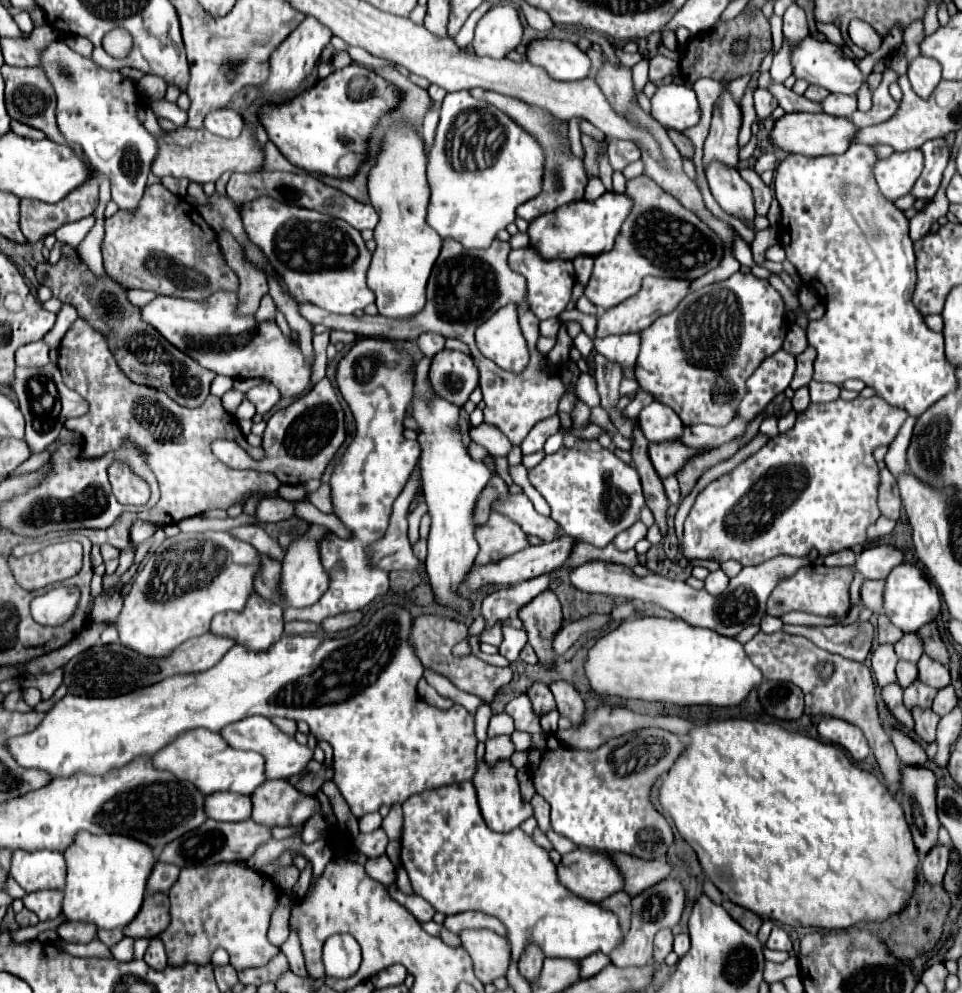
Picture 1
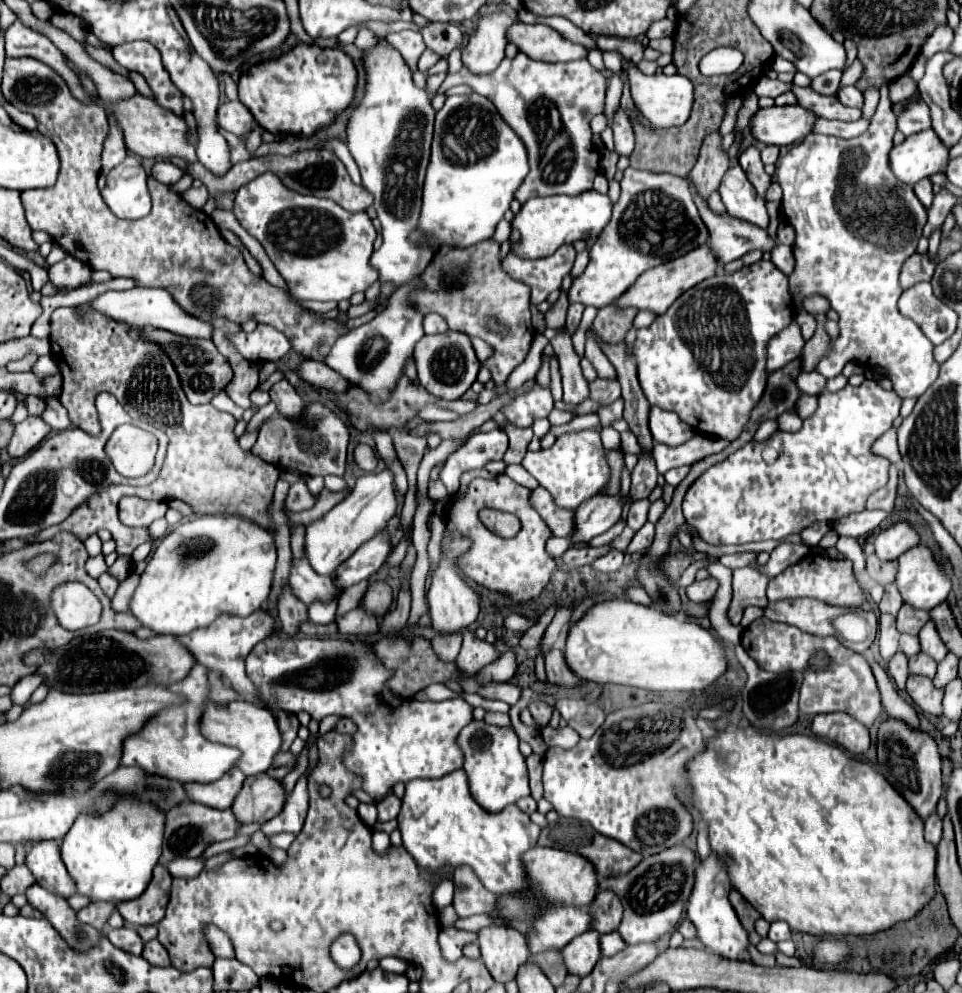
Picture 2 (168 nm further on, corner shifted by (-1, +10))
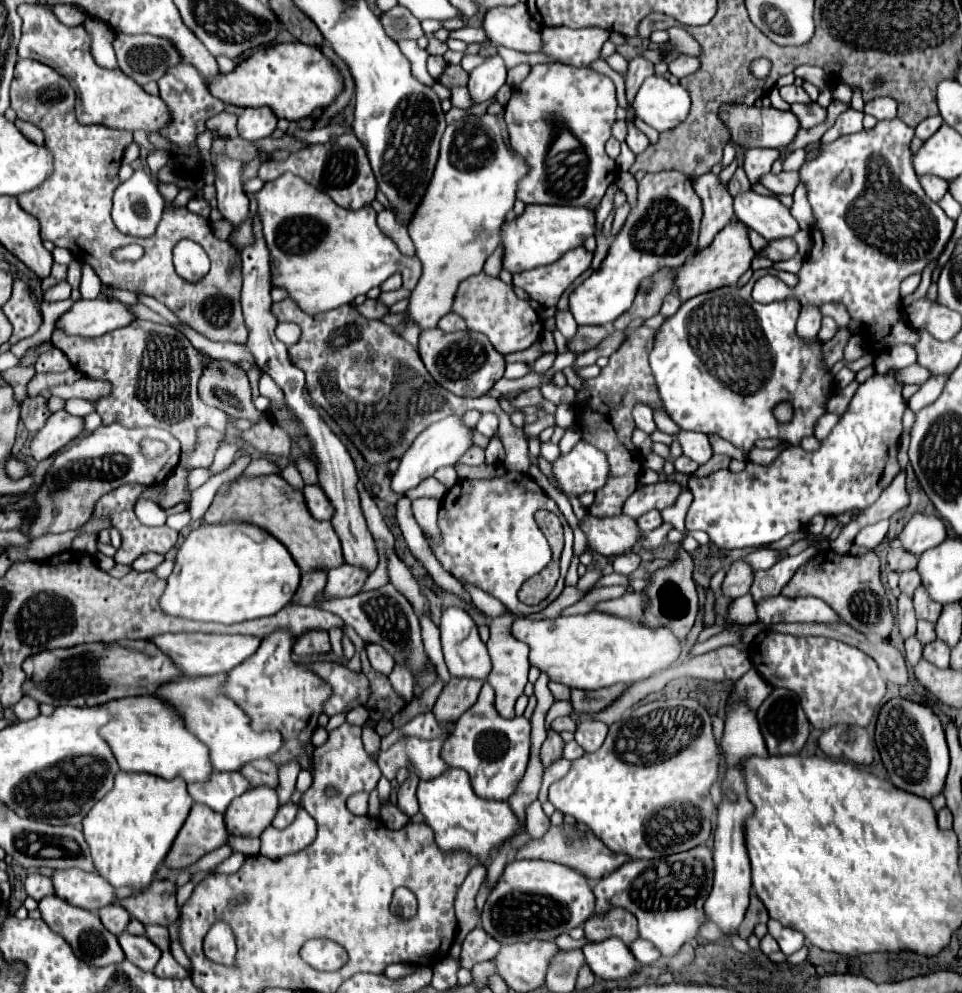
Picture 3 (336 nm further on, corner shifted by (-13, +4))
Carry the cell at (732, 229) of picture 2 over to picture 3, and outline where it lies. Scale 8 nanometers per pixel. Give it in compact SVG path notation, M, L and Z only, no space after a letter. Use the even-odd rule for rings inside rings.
M793 239L771 241L769 247L761 251L761 255L771 261L785 261L785 259L791 259L795 253L797 253L797 243Z

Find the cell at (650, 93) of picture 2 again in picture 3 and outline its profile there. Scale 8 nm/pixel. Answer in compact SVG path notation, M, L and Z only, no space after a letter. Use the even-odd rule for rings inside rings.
M659 75L647 77L633 99L635 115L659 133L679 125L679 121L687 117L689 107L689 93Z

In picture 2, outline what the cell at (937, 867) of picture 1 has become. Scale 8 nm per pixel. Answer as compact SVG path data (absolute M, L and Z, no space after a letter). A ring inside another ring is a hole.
M935 813L925 821L925 841L937 847L939 841L941 841L941 833L943 833L943 825L941 825L941 819L937 817L937 813Z

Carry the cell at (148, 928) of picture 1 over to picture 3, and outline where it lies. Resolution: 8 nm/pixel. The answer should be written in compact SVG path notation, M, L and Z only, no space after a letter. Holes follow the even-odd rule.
M153 881L149 889L125 897L119 903L131 913L131 917L139 919L143 925L171 925L177 921L179 911L175 903L175 883L173 881Z

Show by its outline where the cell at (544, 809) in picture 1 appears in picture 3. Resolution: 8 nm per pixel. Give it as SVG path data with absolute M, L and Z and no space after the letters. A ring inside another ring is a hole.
M561 759L561 761L553 763L553 765L543 773L543 785L541 785L541 791L539 791L539 801L541 801L541 803L547 801L547 789L551 787L551 783L559 781L569 769L571 769L571 761Z

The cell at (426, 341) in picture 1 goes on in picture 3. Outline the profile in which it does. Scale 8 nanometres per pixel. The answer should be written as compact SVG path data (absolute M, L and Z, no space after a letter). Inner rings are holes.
M447 313L447 315L445 315L441 321L439 321L439 325L437 325L437 327L439 327L439 329L443 329L443 331L447 331L447 333L467 329L465 319L463 319L461 315L457 315L457 313Z

